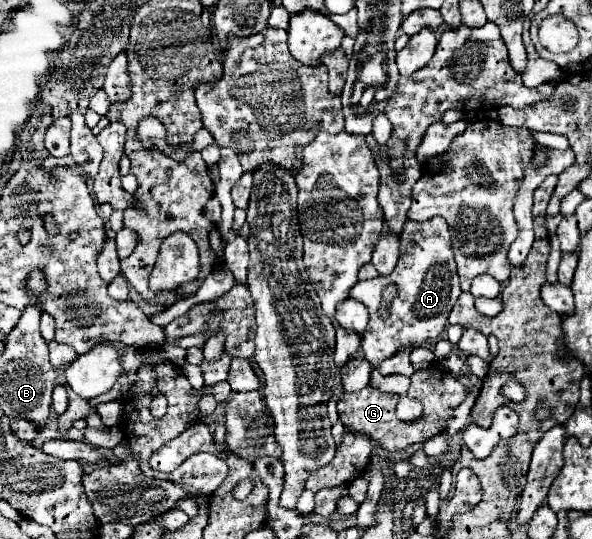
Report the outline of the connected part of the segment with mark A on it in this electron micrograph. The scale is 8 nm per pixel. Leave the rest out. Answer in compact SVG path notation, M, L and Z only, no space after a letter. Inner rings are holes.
M433 217L423 223L405 221L403 233L399 237L399 245L401 245L399 261L391 275L377 277L371 281L359 281L351 289L351 297L359 299L369 312L369 324L363 333L361 349L365 359L373 367L379 367L383 359L393 357L395 353L407 347L417 347L429 339L439 337L439 333L447 327L447 317L451 307L461 295L453 247L451 247L451 233L443 217ZM389 283L397 285L397 297L393 299L389 317L383 319L379 315L381 291Z

